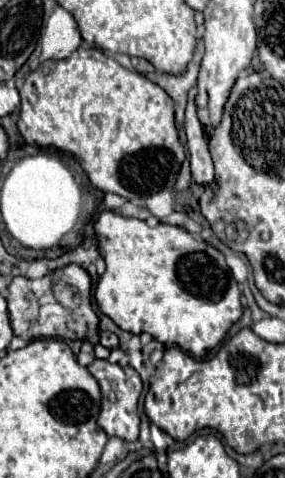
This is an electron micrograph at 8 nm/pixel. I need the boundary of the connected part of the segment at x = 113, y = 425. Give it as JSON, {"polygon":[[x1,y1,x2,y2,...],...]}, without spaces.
{"polygon":[[95,359,89,367,89,373,97,379,103,399,101,399,101,413,99,413,99,427,107,433,107,437,119,437,123,441,137,441,139,439,139,413,137,413,137,403,139,395,143,389,141,377,133,367,121,367,113,365,103,359]]}

